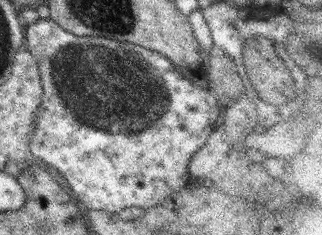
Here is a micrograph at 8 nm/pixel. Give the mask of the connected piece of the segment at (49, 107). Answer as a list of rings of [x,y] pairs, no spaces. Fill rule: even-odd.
[[[39,18],[35,23],[28,24],[24,35],[26,35],[26,49],[38,62],[38,71],[43,89],[40,107],[37,109],[37,117],[33,124],[32,133],[28,137],[31,159],[39,159],[41,162],[46,163],[47,166],[56,169],[65,178],[68,187],[70,187],[81,204],[89,209],[111,214],[118,214],[125,207],[147,210],[157,206],[162,200],[172,196],[174,192],[180,192],[184,186],[192,181],[188,171],[190,158],[204,145],[204,142],[214,129],[213,125],[218,119],[218,115],[220,115],[220,101],[215,93],[204,91],[194,86],[192,82],[180,75],[178,68],[164,55],[159,55],[154,51],[132,43],[112,41],[112,39],[106,39],[106,37],[100,37],[100,41],[87,36],[76,37],[49,18]]]

